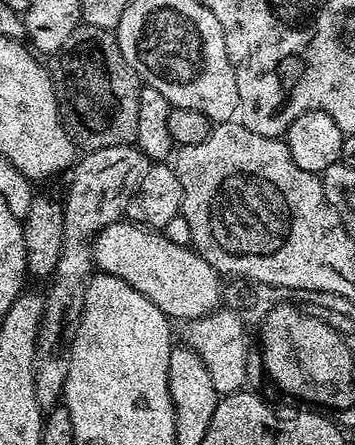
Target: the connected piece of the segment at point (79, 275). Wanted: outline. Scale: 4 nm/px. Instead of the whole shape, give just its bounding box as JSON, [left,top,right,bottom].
[35,144,152,407]

